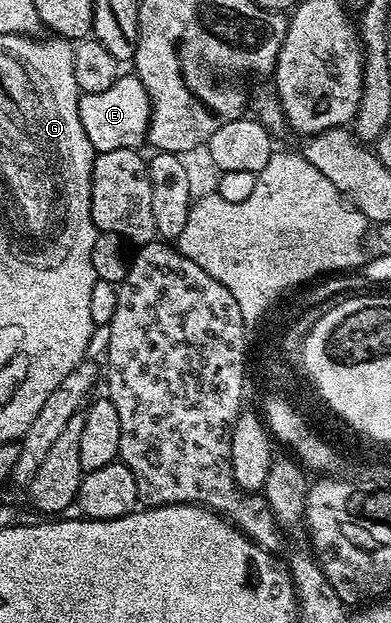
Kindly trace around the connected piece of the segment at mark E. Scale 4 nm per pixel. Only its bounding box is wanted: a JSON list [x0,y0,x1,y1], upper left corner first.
[78,74,152,153]

